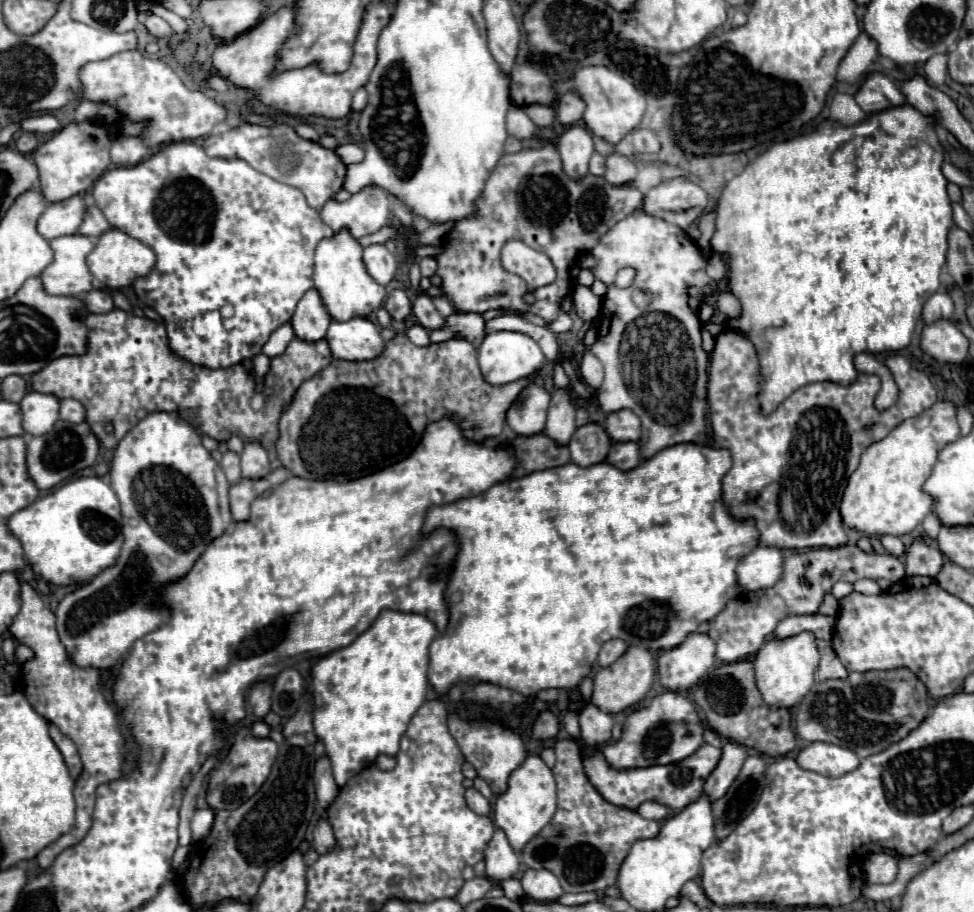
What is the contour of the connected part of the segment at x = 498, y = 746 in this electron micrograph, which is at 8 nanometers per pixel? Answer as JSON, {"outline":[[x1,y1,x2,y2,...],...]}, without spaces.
{"outline":[[454,714,448,718,448,728,450,728,450,734,454,736,454,740,458,742,464,758,476,768,478,776,490,784,494,794,504,794,508,788,508,776,526,758,520,736,510,730,504,730,502,726,492,724,492,722,464,722]]}

